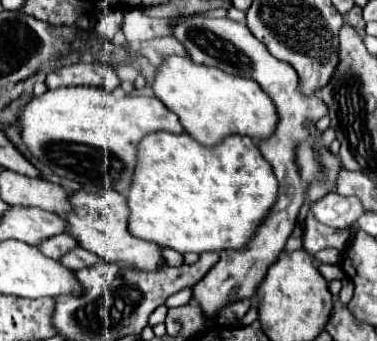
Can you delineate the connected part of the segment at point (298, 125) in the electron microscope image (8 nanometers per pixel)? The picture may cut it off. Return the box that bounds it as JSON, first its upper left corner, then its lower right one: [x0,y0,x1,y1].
[173,18,327,316]

